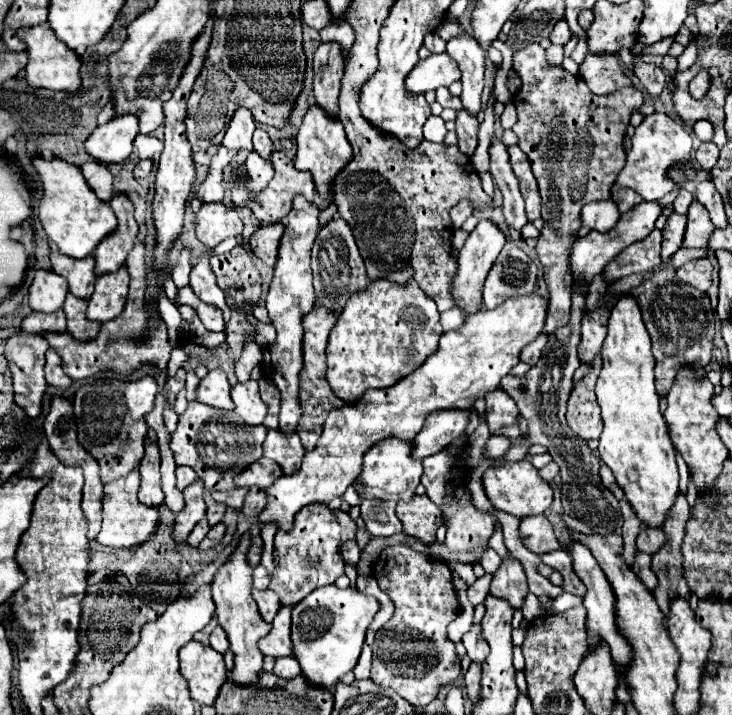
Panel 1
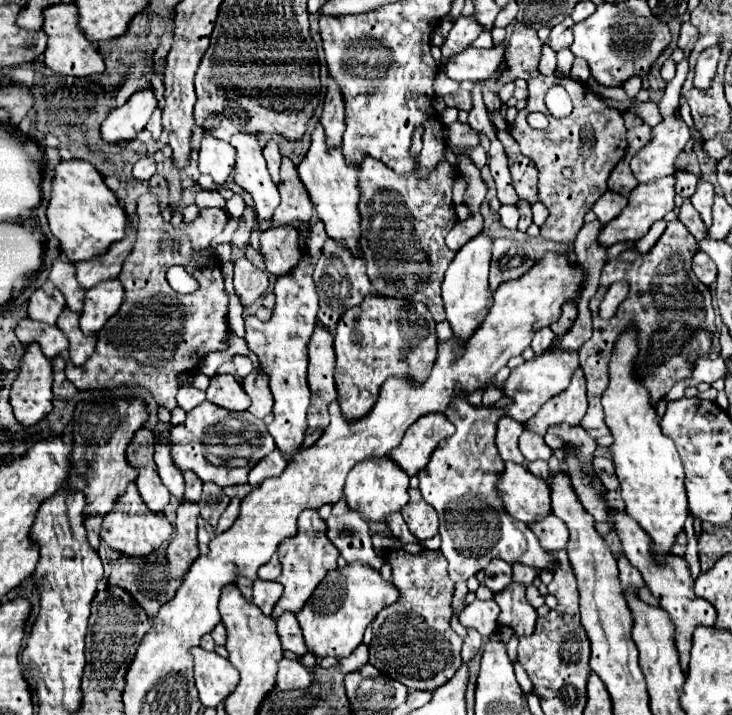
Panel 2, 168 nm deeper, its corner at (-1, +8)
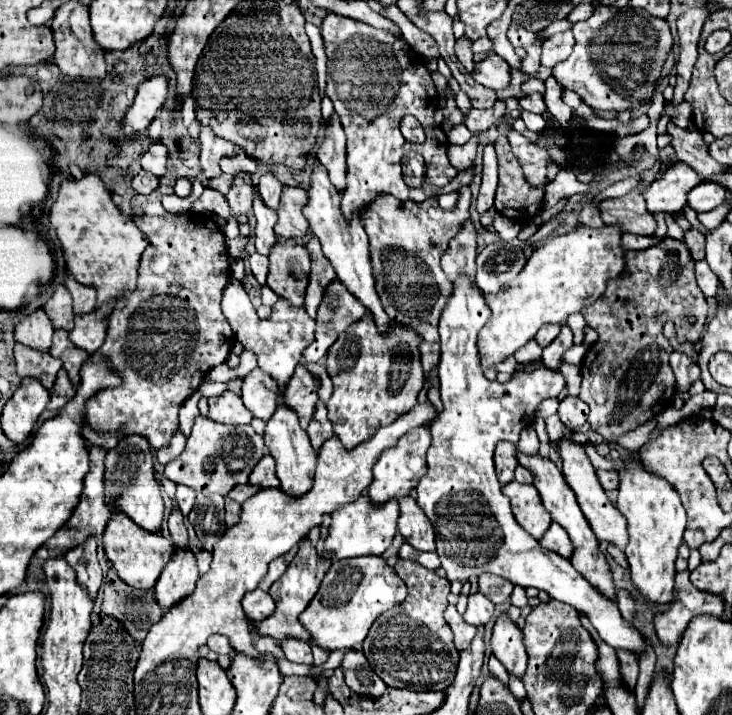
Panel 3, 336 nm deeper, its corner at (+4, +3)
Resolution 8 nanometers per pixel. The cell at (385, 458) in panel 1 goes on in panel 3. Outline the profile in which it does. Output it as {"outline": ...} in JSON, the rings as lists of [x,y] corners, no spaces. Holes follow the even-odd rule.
{"outline":[[[362,493],[356,501],[342,505],[330,515],[332,525],[326,537],[326,551],[334,551],[336,559],[360,557],[360,555],[382,555],[390,547],[392,537],[396,535],[398,513],[400,513],[398,499],[390,499],[382,505],[374,505],[372,499],[366,493]]]}

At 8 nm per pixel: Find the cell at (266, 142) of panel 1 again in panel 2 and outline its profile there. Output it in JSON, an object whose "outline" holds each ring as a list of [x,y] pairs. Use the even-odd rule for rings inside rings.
{"outline":[[[273,140],[267,142],[267,146],[263,150],[263,156],[267,160],[267,170],[271,174],[271,180],[277,184],[277,180],[279,180],[279,166],[281,166],[281,154],[279,154],[279,148],[277,148],[277,144]]]}

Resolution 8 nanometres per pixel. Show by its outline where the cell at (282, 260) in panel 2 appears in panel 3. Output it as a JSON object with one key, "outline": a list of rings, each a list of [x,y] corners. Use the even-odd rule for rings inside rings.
{"outline":[[[278,239],[270,249],[270,271],[266,285],[292,305],[304,303],[310,257],[296,239]]]}

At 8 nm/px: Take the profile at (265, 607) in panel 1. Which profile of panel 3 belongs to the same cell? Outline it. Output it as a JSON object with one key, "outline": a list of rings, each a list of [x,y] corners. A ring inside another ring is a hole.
{"outline":[[[256,589],[256,591],[250,591],[250,593],[244,595],[242,607],[244,607],[248,617],[252,617],[254,621],[262,621],[264,617],[272,615],[274,601],[272,601],[272,597],[268,593],[264,593],[262,589]]]}

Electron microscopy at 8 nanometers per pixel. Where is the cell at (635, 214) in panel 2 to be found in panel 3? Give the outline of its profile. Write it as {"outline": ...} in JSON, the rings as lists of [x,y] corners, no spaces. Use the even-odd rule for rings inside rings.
{"outline":[[[678,161],[662,179],[656,179],[646,187],[644,199],[648,211],[652,215],[682,211],[688,191],[700,181],[702,179],[688,165]]]}

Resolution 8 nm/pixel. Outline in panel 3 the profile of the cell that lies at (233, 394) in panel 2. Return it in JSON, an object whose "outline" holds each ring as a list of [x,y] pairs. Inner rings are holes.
{"outline":[[[226,389],[218,397],[208,399],[208,417],[218,423],[228,423],[228,425],[244,425],[252,421],[252,413],[244,407],[242,397]]]}

